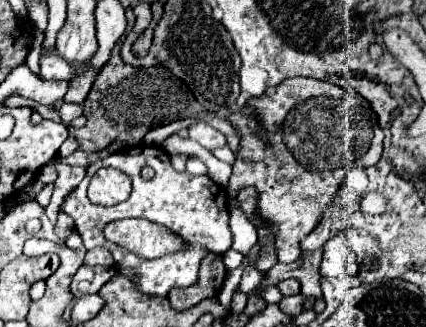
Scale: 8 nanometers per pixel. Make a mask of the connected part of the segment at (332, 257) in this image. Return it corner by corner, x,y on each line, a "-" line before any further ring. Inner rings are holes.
336,235
326,241
324,245
324,259
320,263
320,273
324,277
338,277
342,271
346,271
346,257
350,249
344,241
344,235

